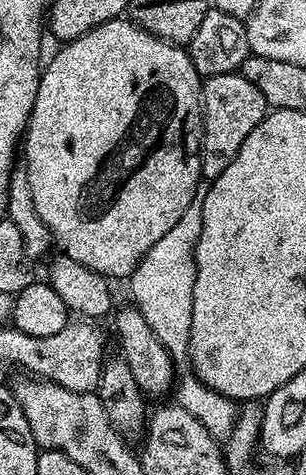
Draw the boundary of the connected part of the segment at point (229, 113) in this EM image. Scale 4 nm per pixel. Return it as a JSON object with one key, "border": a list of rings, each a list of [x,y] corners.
{"border":[[[239,72],[224,74],[223,76],[211,76],[204,79],[201,88],[201,177],[205,180],[218,178],[235,160],[239,148],[243,148],[243,140],[259,128],[270,107],[267,100],[263,100],[263,92],[251,84]]]}

